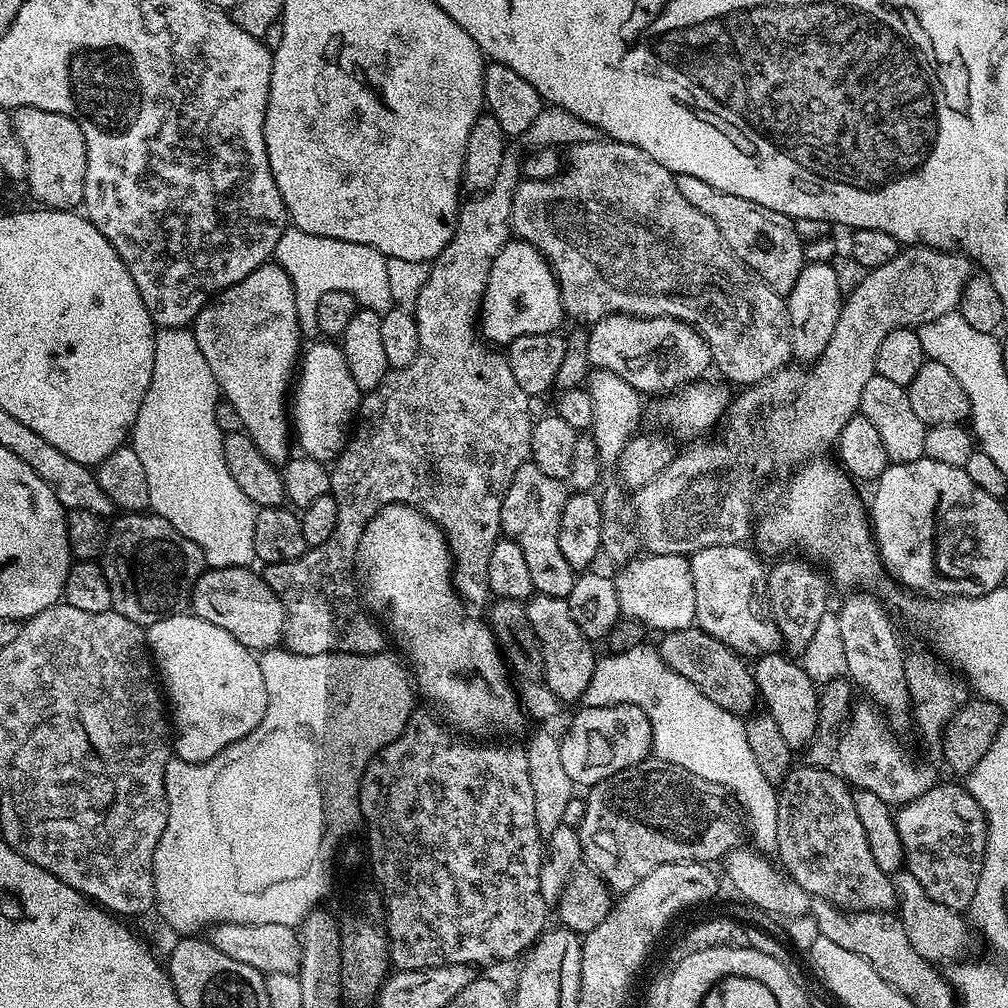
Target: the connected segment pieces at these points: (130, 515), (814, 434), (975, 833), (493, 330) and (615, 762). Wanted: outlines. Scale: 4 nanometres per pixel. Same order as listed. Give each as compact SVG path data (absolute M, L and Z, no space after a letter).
M151 511L124 512L118 516L111 521L102 557L106 582L110 582L112 611L122 614L122 618L130 618L130 622L147 626L169 615L173 611L172 603L175 602L180 587L183 584L195 584L196 579L206 571L204 552L190 538L176 530L166 518Z
M924 244L909 245L903 247L893 261L886 262L883 266L869 269L863 279L853 287L845 297L840 307L840 314L833 324L830 342L826 350L822 352L810 367L807 373L805 367L788 364L783 370L788 375L790 384L806 384L804 388L804 440L792 440L788 444L788 452L812 452L820 440L830 438L831 445L839 441L841 430L846 422L859 411L863 387L876 373L878 349L882 346L882 340L890 331L900 328L919 328L934 318L941 317L950 311L955 311L959 305L961 292L966 282L972 275L971 259L960 252L947 252L944 249L926 247Z
M938 782L922 798L899 805L894 815L904 847L906 871L934 902L957 910L971 909L988 845L988 819L967 787L963 783Z
M510 239L490 270L478 319L483 339L493 345L507 346L514 342L514 338L522 338L522 334L556 332L563 320L566 320L566 313L560 297L560 283L552 265L530 242Z
M611 704L597 708L581 707L568 733L560 741L562 767L570 774L573 785L591 786L634 767L652 752L652 723L637 704Z

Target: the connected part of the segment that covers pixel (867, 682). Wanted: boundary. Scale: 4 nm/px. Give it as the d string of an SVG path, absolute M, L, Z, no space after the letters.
M861 590L849 593L849 596L838 608L838 618L840 631L844 642L844 652L846 653L846 672L849 679L860 689L866 690L872 697L871 701L886 711L890 716L909 715L911 713L912 697L909 694L909 686L906 682L905 674L905 651L902 650L900 642L896 636L894 624L884 608L883 604L872 594L860 592Z

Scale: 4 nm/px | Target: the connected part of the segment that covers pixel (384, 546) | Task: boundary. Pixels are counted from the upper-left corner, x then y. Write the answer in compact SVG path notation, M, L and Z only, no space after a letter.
M388 504L381 512L374 514L366 530L362 530L356 566L367 603L377 613L384 612L388 619L387 631L391 635L393 632L401 650L408 652L407 663L419 695L421 692L426 699L441 704L449 725L457 729L465 728L460 729L465 733L488 732L491 728L496 732L516 732L523 726L526 712L517 689L515 692L508 681L510 668L496 635L483 619L480 621L472 616L464 616L465 609L461 607L454 587L454 561L448 549L448 540L444 537L444 531L430 517L409 504Z

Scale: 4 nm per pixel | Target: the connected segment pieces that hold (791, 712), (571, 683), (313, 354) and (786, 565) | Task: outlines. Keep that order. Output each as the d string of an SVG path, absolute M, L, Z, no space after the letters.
M767 652L766 655L759 657L754 664L754 675L756 678L756 689L762 704L765 704L767 715L774 718L774 722L778 722L778 731L782 733L782 738L786 738L786 742L790 742L790 746L794 750L804 750L815 737L815 730L818 726L818 708L819 696L818 684L808 676L807 670L799 663L796 664L787 655L780 652Z
M536 594L527 601L526 607L530 626L534 626L534 634L538 634L542 646L543 683L547 684L557 701L583 701L598 659L598 652L592 649L595 648L593 641L582 634L582 630L578 630L578 622L574 622L574 614L570 614L567 599Z
M328 338L312 343L316 342L303 349L298 361L298 375L290 396L290 424L303 455L332 462L350 439L350 425L357 415L362 391L350 374L341 345Z
M780 558L776 565L767 569L768 573L768 597L774 618L778 622L778 628L784 639L783 647L792 654L803 654L806 646L810 643L810 638L814 635L814 630L818 627L825 612L829 611L828 588L830 589L830 580L823 567L817 566L813 561L807 558L796 558L800 560L788 560L792 558Z

